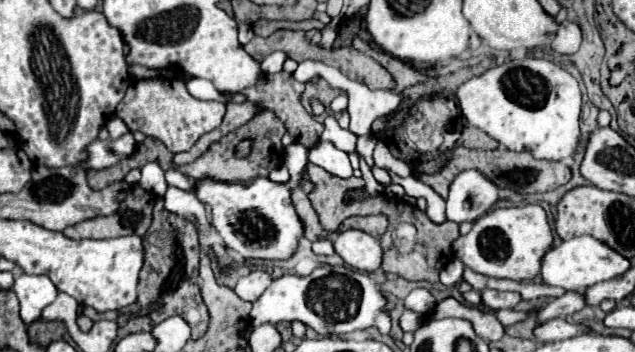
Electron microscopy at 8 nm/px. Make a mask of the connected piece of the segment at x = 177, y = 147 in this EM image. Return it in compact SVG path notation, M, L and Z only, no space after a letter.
M136 80L128 86L124 100L116 108L116 116L122 118L132 132L140 130L146 136L154 136L166 144L170 152L190 150L192 144L206 132L220 126L226 114L226 104L204 102L186 90L182 80Z

